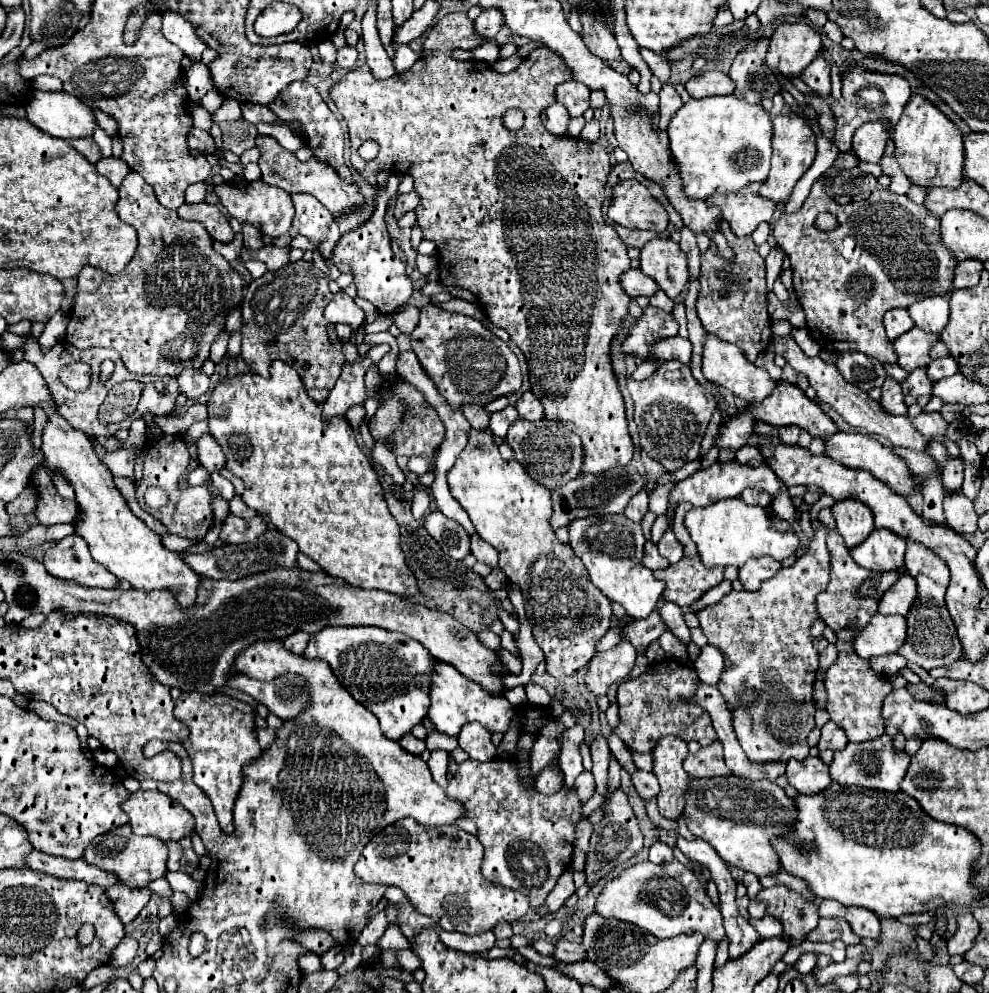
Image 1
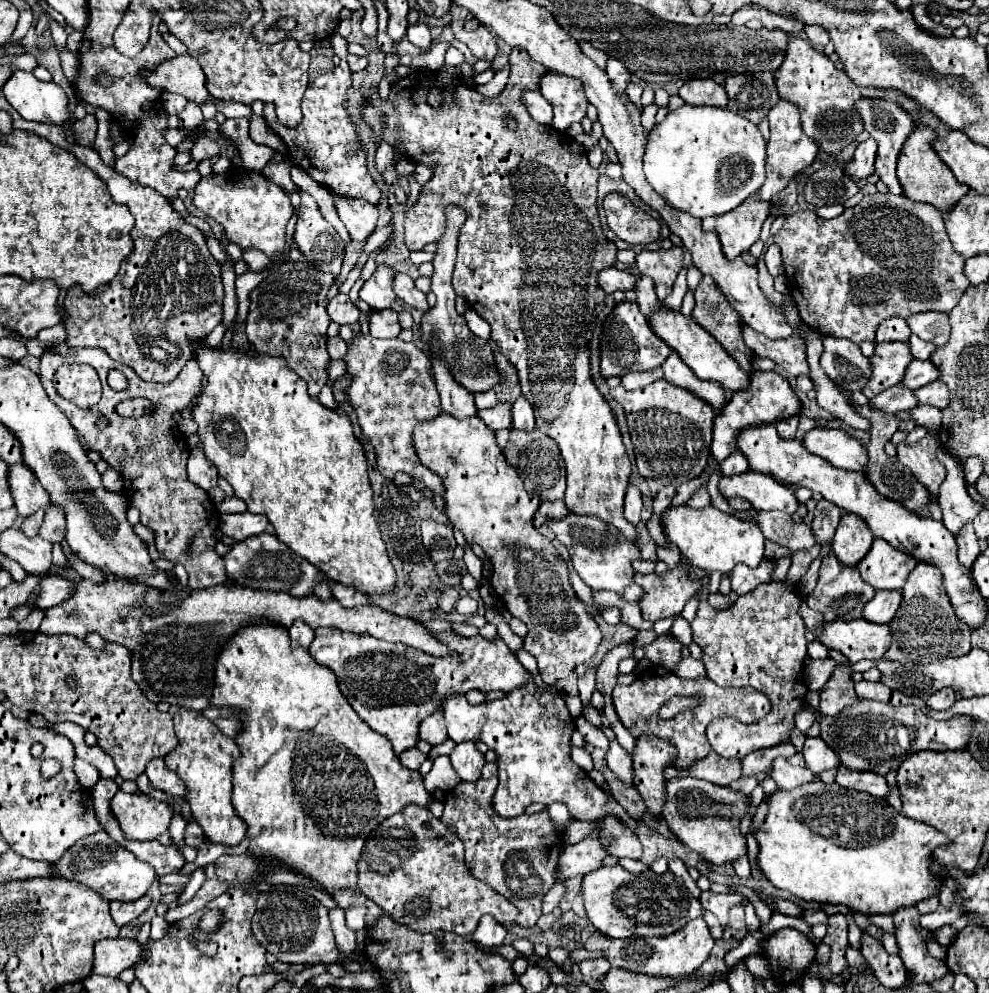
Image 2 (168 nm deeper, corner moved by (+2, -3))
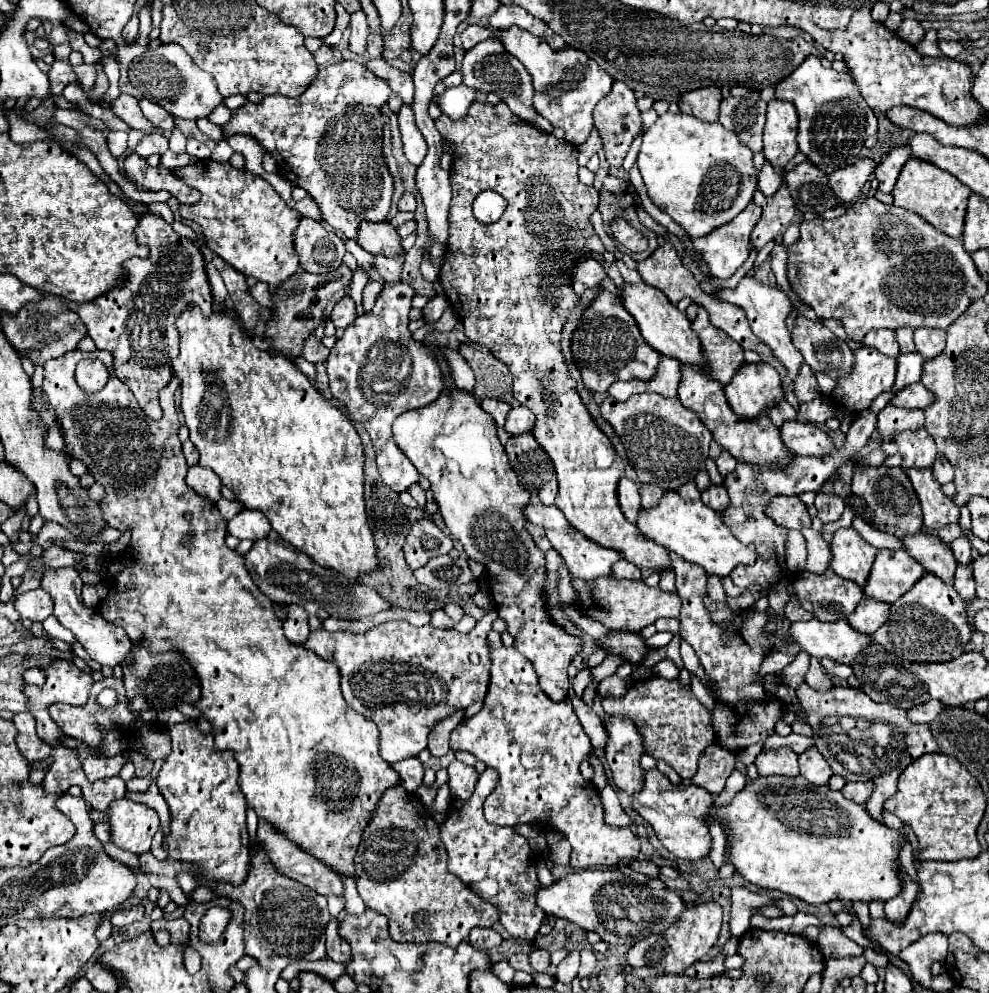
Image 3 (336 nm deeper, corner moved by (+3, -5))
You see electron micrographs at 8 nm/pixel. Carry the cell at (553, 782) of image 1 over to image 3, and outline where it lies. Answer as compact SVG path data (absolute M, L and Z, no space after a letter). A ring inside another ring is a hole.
M513 647L493 649L493 669L491 669L491 683L489 693L485 697L483 709L473 715L465 717L457 729L451 733L451 749L463 749L473 753L479 761L487 767L499 771L499 783L493 793L485 799L485 819L493 825L519 825L529 821L539 821L543 827L553 827L565 835L571 843L571 861L569 865L573 871L583 869L605 869L617 865L623 857L637 857L641 853L639 837L631 831L631 827L617 827L605 823L605 809L601 805L601 797L597 787L587 781L579 773L579 763L587 757L593 749L585 731L581 731L581 723L569 703L569 699L555 703L547 699L541 691L537 673L529 659L525 659Z

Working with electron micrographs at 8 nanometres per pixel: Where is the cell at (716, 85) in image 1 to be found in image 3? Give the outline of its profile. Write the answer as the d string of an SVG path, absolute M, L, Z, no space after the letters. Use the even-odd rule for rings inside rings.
M703 87L689 93L683 93L677 101L681 113L693 115L699 121L717 121L719 119L719 105L721 105L721 91L717 87Z

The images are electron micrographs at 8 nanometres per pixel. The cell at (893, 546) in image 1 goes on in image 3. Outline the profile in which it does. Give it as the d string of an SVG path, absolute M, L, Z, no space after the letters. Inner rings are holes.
M879 549L873 571L865 583L865 595L877 601L893 603L907 593L923 573L925 569L909 557L907 551Z

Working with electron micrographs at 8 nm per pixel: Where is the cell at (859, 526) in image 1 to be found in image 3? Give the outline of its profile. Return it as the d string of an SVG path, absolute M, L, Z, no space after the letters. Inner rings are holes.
M847 527L835 531L831 541L831 553L833 559L829 567L837 575L865 585L873 559L877 555L877 549L873 545L869 545L853 527Z

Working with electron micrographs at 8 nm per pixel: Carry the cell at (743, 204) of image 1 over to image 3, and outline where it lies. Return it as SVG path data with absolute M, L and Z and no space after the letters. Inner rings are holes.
M749 203L737 219L725 223L717 231L693 239L693 247L703 255L709 271L717 279L731 277L749 257L749 235L761 217L761 207Z

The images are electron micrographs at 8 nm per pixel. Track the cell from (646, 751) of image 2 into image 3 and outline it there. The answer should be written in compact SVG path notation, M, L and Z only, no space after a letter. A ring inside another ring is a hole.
M611 715L605 719L605 725L609 731L605 757L613 773L613 783L621 791L637 795L645 775L643 767L639 765L639 759L645 753L645 741L641 739L635 723L627 717Z

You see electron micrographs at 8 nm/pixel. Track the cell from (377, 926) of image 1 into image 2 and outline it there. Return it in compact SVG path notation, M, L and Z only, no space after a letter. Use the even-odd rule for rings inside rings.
M348 907L346 909L346 925L352 931L364 929L364 917L366 917L366 913L368 913L366 907Z

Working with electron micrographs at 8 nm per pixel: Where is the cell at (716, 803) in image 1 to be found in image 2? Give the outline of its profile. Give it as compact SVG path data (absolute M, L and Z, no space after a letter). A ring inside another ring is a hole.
M668 779L666 781L666 803L662 809L662 819L670 831L692 851L696 851L704 861L722 865L730 863L746 853L746 839L740 835L740 817L746 813L750 801L740 807L740 797L728 787L716 787L710 781L700 779Z

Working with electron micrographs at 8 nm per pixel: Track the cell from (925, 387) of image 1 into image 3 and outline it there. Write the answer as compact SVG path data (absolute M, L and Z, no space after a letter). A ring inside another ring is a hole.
M865 409L857 415L857 419L853 421L851 429L847 431L847 443L843 449L837 449L833 455L827 457L799 457L795 455L793 463L785 469L785 467L777 467L773 465L769 467L757 467L757 465L747 465L747 463L739 463L735 467L735 471L725 477L725 487L729 491L731 497L731 505L729 509L725 509L723 513L723 521L727 523L727 527L731 529L731 533L741 541L741 543L753 543L757 547L757 561L755 565L741 565L735 567L731 571L731 579L737 587L761 587L761 589L771 589L777 583L787 583L793 579L793 575L787 569L785 563L785 539L787 533L783 533L783 529L779 525L773 525L773 521L765 515L765 505L769 503L769 499L773 495L799 495L803 491L819 491L819 487L825 483L827 477L833 475L833 471L847 459L857 455L857 451L867 443L867 439L871 437L871 433L877 427L877 413L871 409Z

